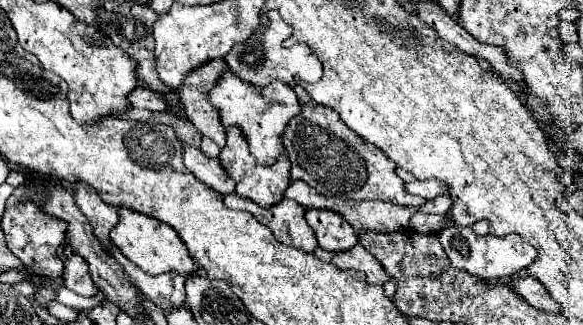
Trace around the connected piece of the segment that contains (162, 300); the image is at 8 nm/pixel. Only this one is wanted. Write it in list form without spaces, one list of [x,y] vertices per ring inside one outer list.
[[[115,246],[108,252],[123,267],[124,272],[130,276],[132,283],[151,299],[161,309],[169,309],[173,305],[181,305],[186,297],[185,277],[171,273],[150,276],[129,261]]]

